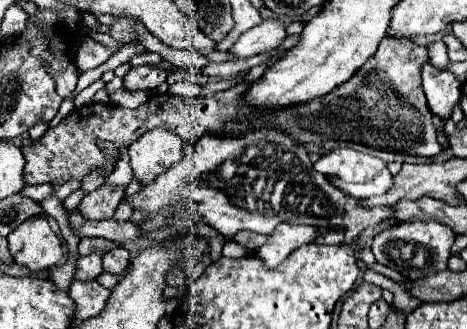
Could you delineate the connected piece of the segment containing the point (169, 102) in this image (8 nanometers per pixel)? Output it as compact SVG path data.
M386 35L380 43L380 49L376 51L374 57L370 57L370 61L360 67L354 77L350 77L346 83L342 83L340 87L336 87L334 91L330 91L328 95L320 97L320 99L312 99L308 103L300 103L300 105L290 105L290 107L274 107L274 109L262 109L262 107L252 107L244 103L246 91L250 89L252 83L242 81L238 85L234 85L232 89L220 91L216 95L210 97L180 97L180 95L170 95L170 93L160 93L160 95L152 95L152 99L148 99L144 105L140 105L138 109L126 109L126 107L114 107L110 103L90 103L84 105L84 115L82 109L74 109L60 125L48 129L38 141L34 141L34 145L30 147L22 147L24 157L26 157L26 167L24 167L24 181L26 185L36 185L36 183L66 183L70 179L82 181L86 175L90 175L92 171L98 171L100 175L112 173L112 169L118 163L118 155L106 155L98 145L96 139L104 139L104 141L112 141L116 151L120 153L122 147L130 147L140 135L144 135L146 131L152 131L156 127L168 129L172 133L176 133L184 143L188 143L190 147L194 145L196 139L204 137L204 135L218 135L218 137L236 137L236 135L244 135L250 131L260 131L260 129L276 129L288 137L292 137L298 143L322 143L322 141L354 141L366 147L374 147L380 151L396 151L396 153L408 153L408 155L422 155L422 157L434 157L442 151L438 139L436 139L436 127L432 125L432 113L428 109L424 91L422 91L422 83L420 83L420 65L428 61L426 55L426 47L416 45L410 39L402 39L402 37L394 37L394 35Z

